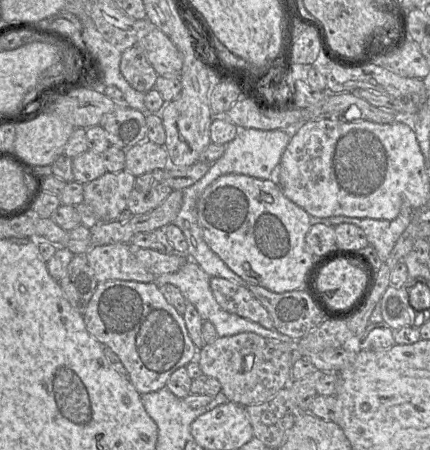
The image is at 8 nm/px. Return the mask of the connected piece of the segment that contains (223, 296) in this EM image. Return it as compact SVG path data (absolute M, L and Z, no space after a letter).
M211 277L210 287L217 303L225 311L256 322L266 329L274 328L268 310L247 288L221 277Z

